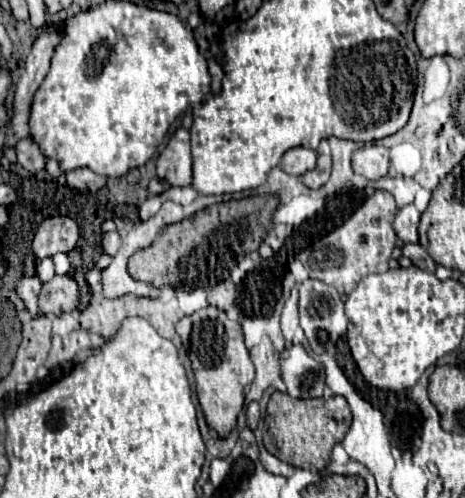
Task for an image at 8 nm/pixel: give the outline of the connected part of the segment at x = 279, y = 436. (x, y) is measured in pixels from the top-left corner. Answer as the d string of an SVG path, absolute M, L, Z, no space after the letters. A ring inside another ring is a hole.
M275 391L267 405L263 445L271 455L293 467L321 473L329 465L333 447L341 443L349 431L351 421L351 409L343 397L331 395L327 399L291 399L287 393Z

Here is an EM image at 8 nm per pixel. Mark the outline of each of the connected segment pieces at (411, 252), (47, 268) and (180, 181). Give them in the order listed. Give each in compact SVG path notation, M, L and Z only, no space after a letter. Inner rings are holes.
M407 243L407 245L403 247L403 255L405 255L407 259L411 259L415 267L419 267L419 269L423 269L423 271L427 271L427 273L435 273L435 267L437 267L435 261L427 255L427 251L425 251L419 243Z
M43 259L43 261L39 263L39 267L37 267L37 277L39 277L43 283L47 283L47 281L53 279L53 275L55 275L55 265L53 265L53 261L51 261L51 259Z
M177 129L157 159L157 175L175 187L189 187L193 181L191 165L191 135L187 129Z

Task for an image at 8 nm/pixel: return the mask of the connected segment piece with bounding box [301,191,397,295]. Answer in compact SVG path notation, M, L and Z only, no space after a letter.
M375 191L339 229L331 231L301 253L301 263L309 277L333 285L341 295L349 295L363 277L371 273L385 273L389 269L391 251L397 243L397 235L393 231L395 215L397 203L393 195L387 191Z

